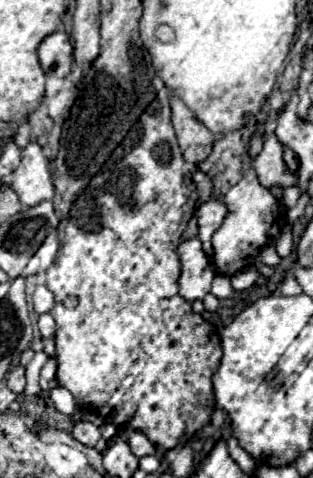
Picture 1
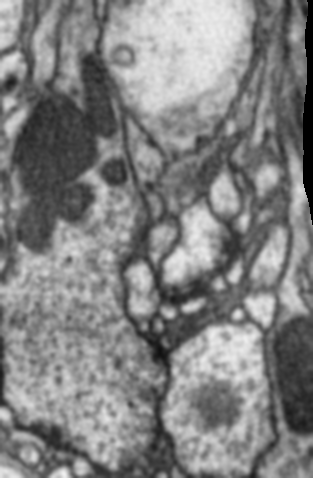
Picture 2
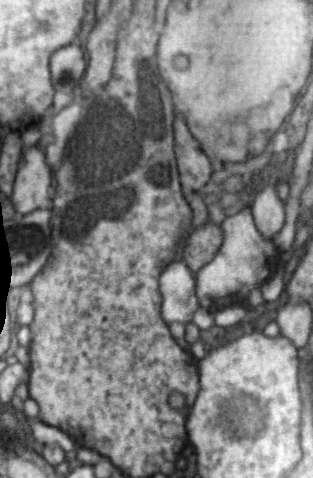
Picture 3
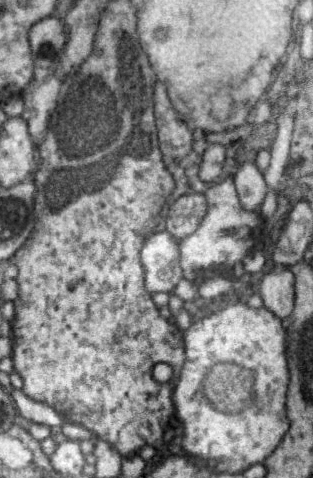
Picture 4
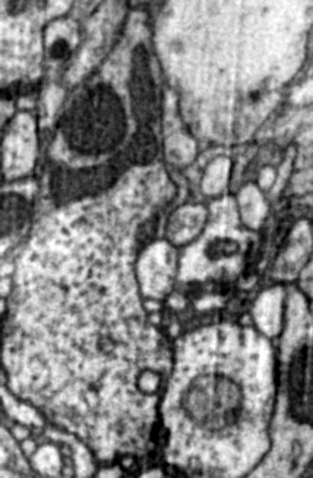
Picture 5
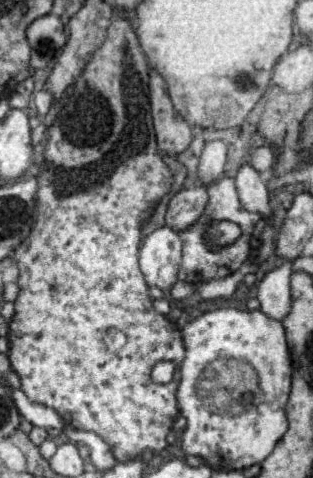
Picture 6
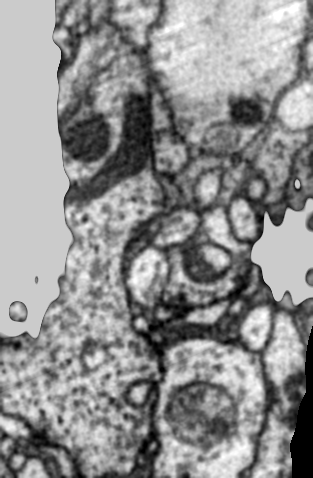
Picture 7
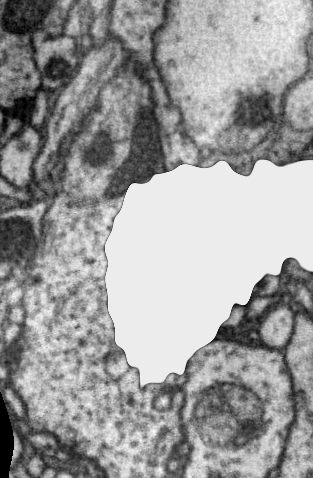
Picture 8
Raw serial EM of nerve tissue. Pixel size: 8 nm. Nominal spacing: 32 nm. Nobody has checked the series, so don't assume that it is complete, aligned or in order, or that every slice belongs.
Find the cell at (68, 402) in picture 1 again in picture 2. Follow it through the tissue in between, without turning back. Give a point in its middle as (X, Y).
(5, 415)

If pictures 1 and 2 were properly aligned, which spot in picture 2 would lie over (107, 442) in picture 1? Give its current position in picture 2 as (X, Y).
(49, 461)

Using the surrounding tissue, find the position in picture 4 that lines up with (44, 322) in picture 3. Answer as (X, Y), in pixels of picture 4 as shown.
(28, 296)

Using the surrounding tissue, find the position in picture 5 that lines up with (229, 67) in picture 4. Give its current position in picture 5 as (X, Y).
(241, 83)

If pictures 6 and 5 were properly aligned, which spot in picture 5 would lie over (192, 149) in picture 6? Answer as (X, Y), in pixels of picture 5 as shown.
(197, 161)

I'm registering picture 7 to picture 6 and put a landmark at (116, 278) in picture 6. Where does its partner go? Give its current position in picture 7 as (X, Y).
(101, 296)

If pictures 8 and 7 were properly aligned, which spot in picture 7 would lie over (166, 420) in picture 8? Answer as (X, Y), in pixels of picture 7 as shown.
(139, 415)

